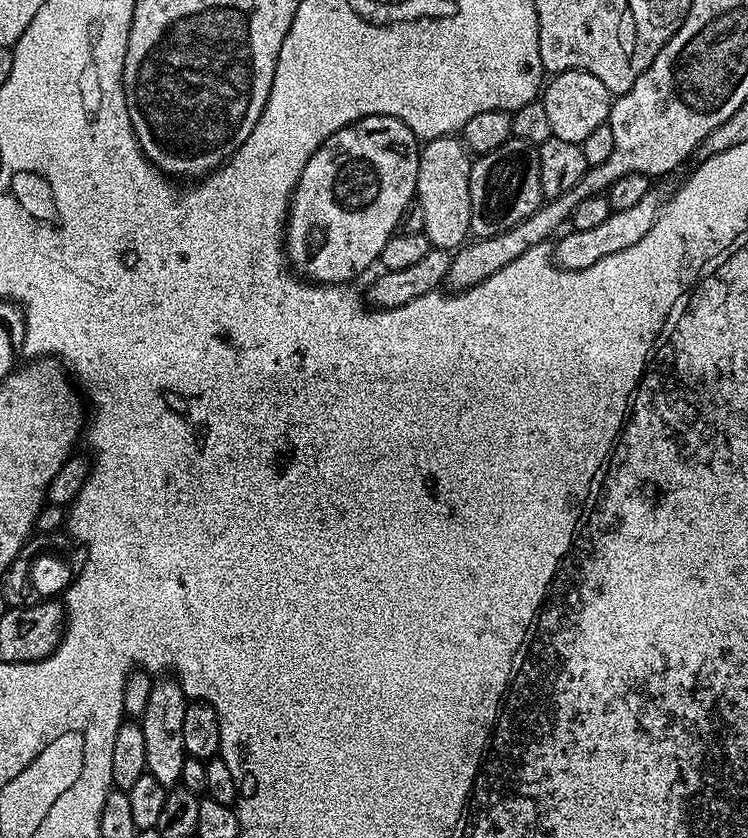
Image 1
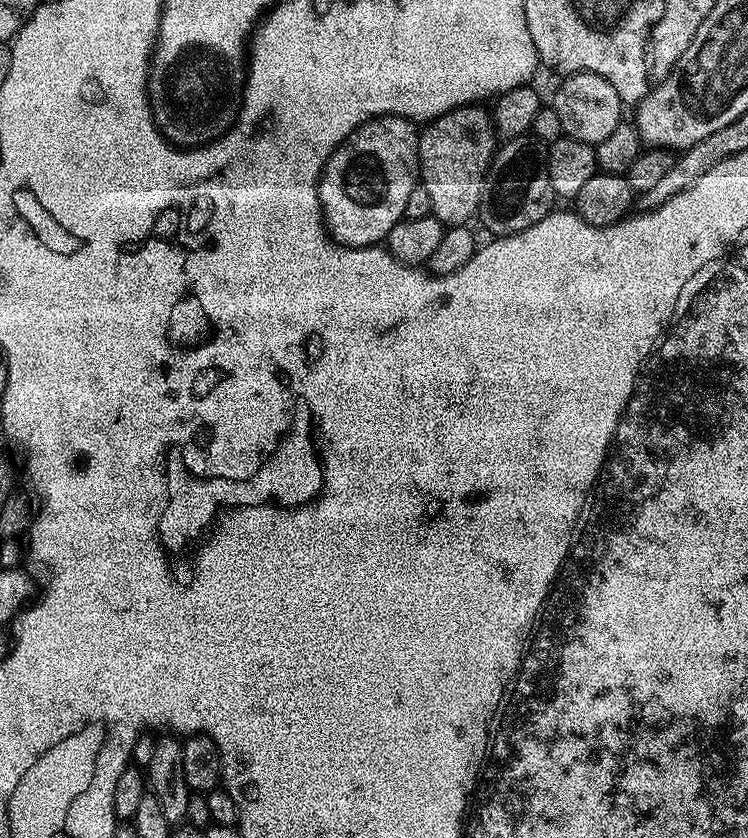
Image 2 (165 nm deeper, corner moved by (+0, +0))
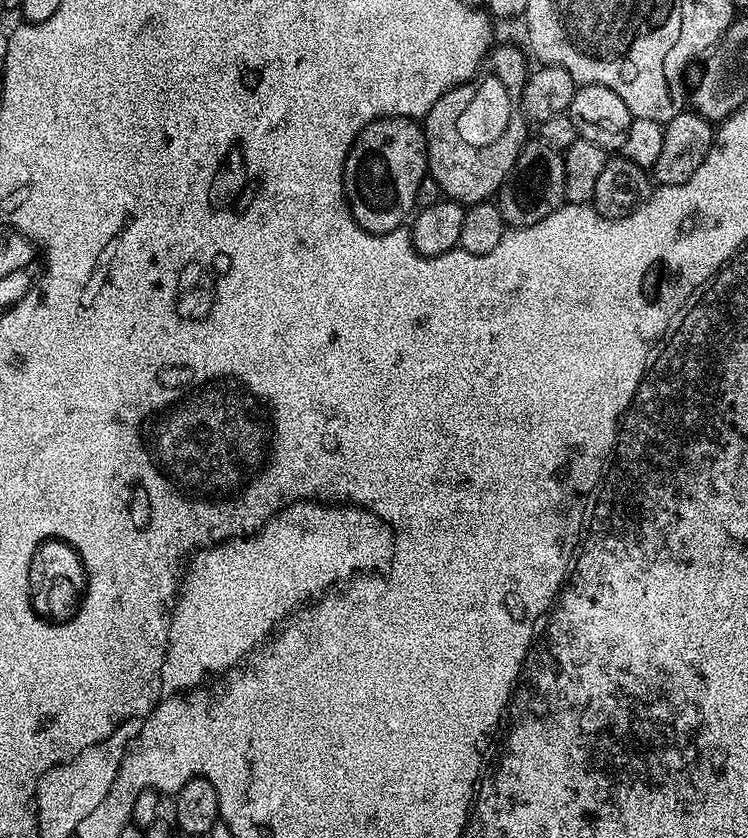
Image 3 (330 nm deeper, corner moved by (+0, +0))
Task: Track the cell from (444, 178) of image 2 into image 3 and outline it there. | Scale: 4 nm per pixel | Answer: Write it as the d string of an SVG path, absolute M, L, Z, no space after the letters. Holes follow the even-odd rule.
M512 44L493 47L490 58L482 65L484 73L451 88L423 117L424 141L428 147L427 175L438 182L447 199L465 206L491 201L529 139L530 124L520 107L520 99L530 65L521 52Z

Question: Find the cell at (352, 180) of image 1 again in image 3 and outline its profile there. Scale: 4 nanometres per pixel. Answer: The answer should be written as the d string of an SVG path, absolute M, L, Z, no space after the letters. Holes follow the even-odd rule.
M386 116L367 124L358 134L358 138L352 143L352 149L348 152L348 157L344 163L344 197L348 199L350 210L354 214L356 223L361 224L367 232L393 232L394 229L401 227L409 219L410 213L416 208L416 195L418 194L418 182L428 171L428 147L424 141L424 129L415 119L406 116Z

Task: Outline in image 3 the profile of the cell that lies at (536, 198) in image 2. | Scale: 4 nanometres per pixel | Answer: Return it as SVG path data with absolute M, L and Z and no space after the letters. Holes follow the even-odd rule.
M539 138L529 139L520 149L518 158L510 174L506 174L498 193L498 203L505 225L525 228L534 226L534 222L542 222L566 203L565 190L566 170L563 155Z

